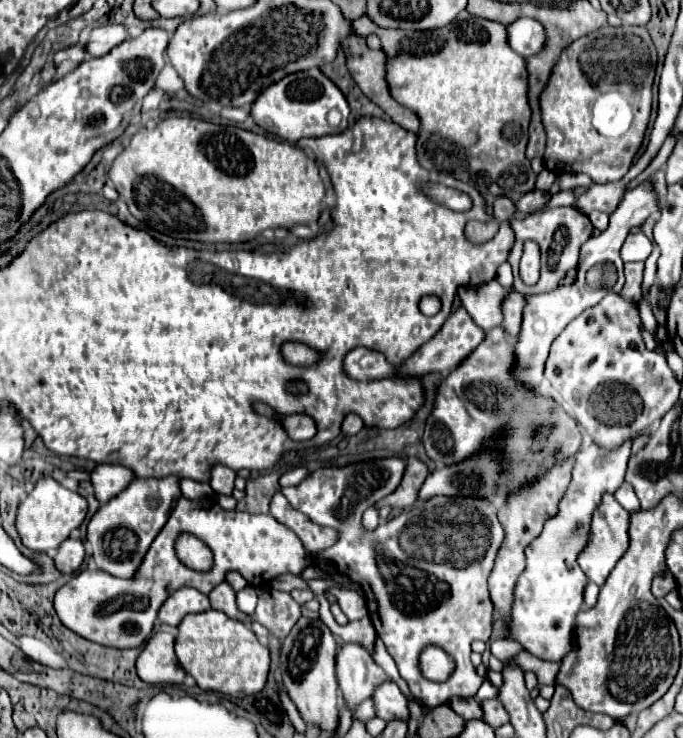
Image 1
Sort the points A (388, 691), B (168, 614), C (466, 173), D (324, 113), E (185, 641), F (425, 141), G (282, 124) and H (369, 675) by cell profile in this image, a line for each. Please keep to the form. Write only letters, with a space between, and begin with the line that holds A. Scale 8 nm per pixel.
A
B
C F
D G
E
H

